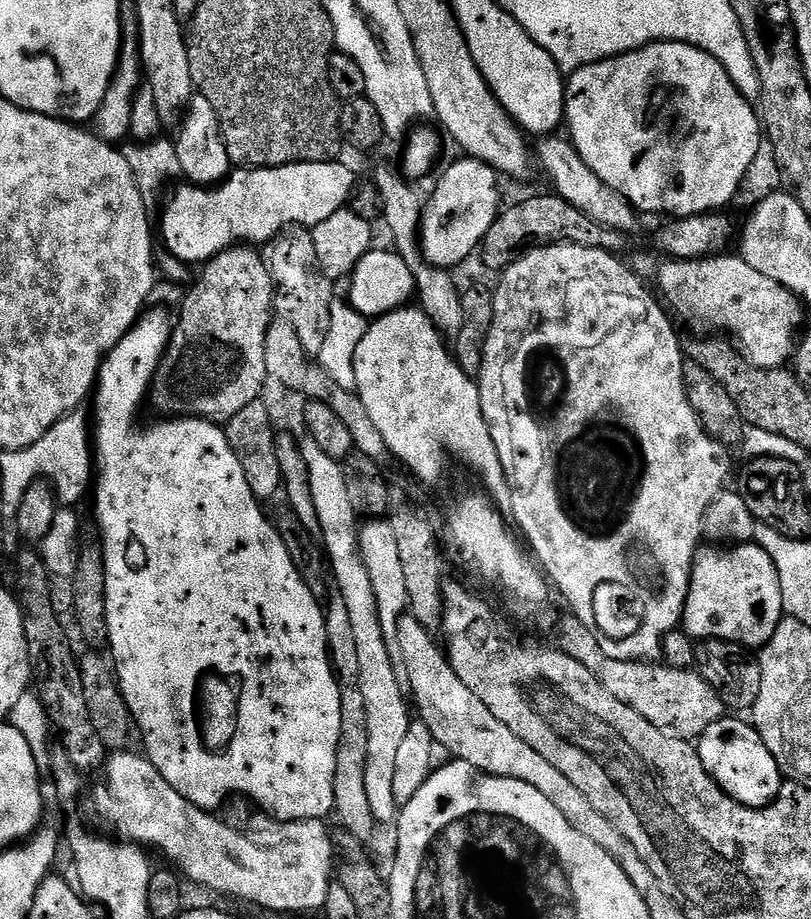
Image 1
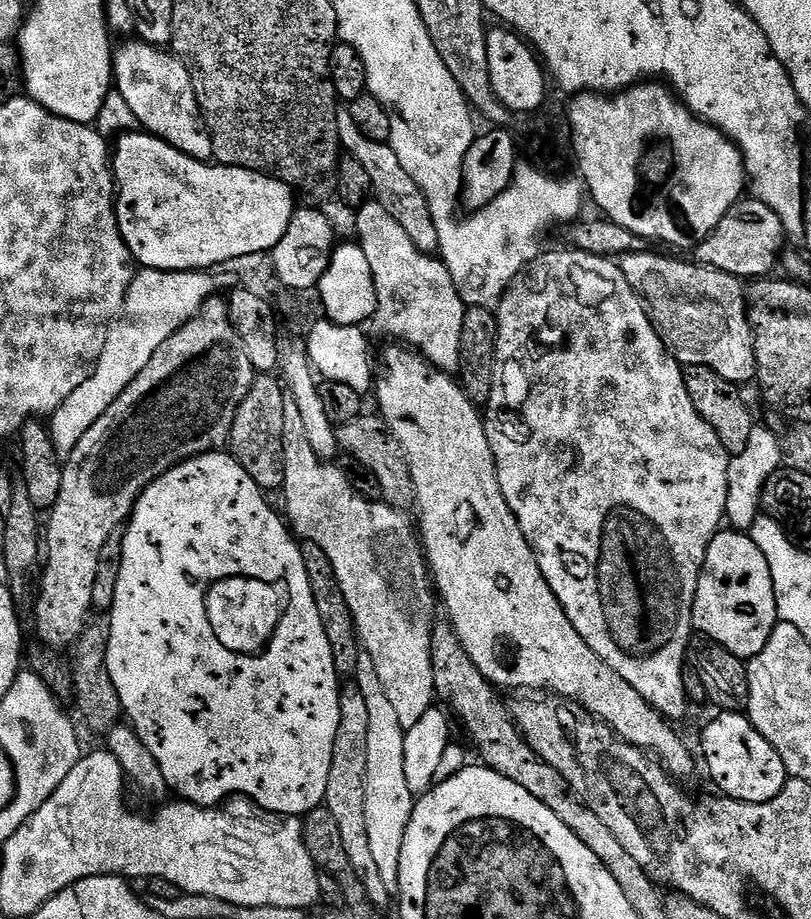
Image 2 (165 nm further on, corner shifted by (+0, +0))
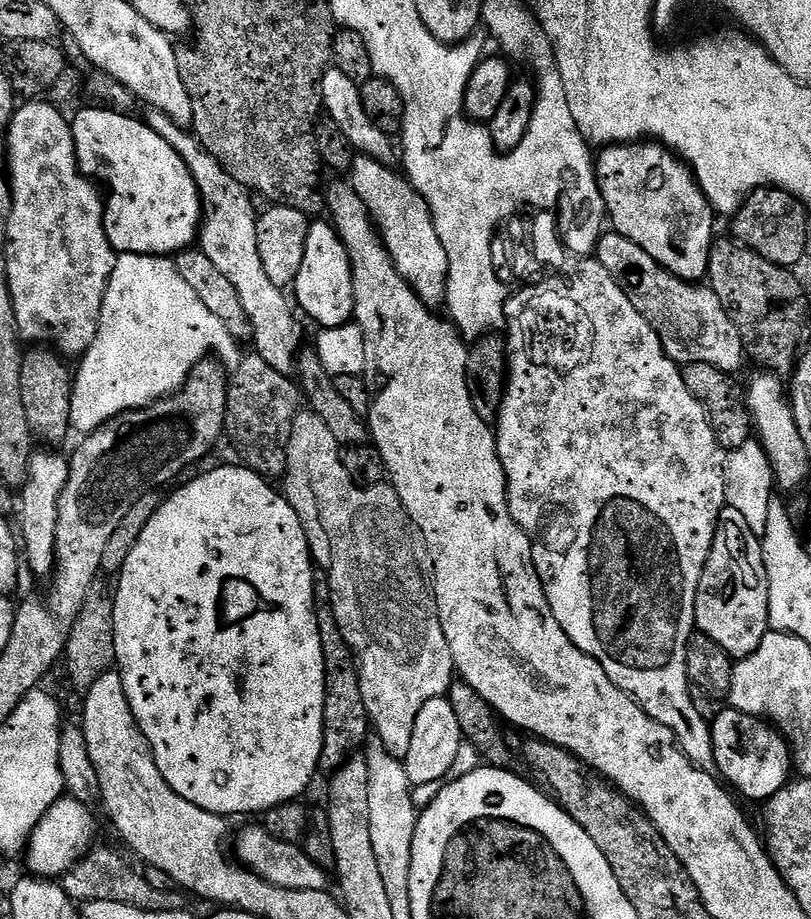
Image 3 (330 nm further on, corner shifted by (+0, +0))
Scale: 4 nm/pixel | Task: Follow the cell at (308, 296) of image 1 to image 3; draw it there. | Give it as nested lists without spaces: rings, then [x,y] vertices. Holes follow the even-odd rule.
[[[301,410],[296,415],[288,443],[288,468],[284,471],[282,477],[282,483],[284,483],[282,494],[290,502],[294,514],[298,514],[298,518],[302,522],[302,530],[308,539],[308,551],[311,552],[313,561],[318,565],[319,571],[321,568],[328,575],[328,588],[332,591],[330,607],[338,626],[342,630],[342,638],[346,638],[346,642],[352,648],[352,655],[355,656],[360,670],[362,702],[366,702],[371,731],[385,750],[392,756],[402,758],[410,750],[410,738],[414,738],[414,722],[418,718],[419,712],[422,711],[422,706],[426,706],[426,702],[430,702],[439,696],[447,697],[448,690],[454,683],[454,665],[450,646],[446,646],[446,634],[442,634],[442,622],[438,618],[434,584],[430,579],[429,569],[426,567],[430,560],[428,547],[424,545],[424,539],[418,530],[418,526],[414,526],[410,514],[406,514],[406,510],[402,506],[398,494],[392,489],[391,483],[385,482],[363,488],[352,481],[346,466],[342,466],[342,458],[340,457],[342,446],[334,438],[334,434],[322,430],[323,426],[322,418],[318,418],[311,410]]]

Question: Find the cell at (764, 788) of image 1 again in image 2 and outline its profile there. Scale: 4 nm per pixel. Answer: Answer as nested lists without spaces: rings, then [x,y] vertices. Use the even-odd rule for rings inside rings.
[[[721,711],[704,728],[700,744],[704,747],[704,764],[712,780],[725,797],[747,804],[770,802],[784,789],[790,777],[778,750],[758,734],[747,715],[740,712]]]

